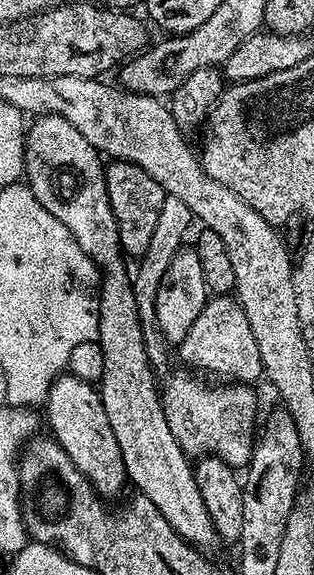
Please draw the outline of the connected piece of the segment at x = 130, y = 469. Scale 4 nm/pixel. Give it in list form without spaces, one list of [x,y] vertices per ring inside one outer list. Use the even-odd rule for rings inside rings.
[[[55,113],[34,116],[31,124],[24,130],[24,180],[29,189],[71,231],[75,243],[97,264],[99,270],[99,292],[97,295],[97,314],[99,315],[99,331],[96,342],[103,355],[103,371],[99,380],[99,392],[103,411],[107,411],[107,420],[111,422],[111,432],[119,443],[119,451],[123,451],[126,478],[131,482],[138,494],[151,503],[171,523],[171,527],[188,545],[202,551],[209,551],[219,538],[215,531],[215,523],[211,523],[211,515],[207,515],[207,507],[203,507],[203,495],[199,491],[199,483],[193,478],[193,465],[186,457],[175,435],[167,427],[167,415],[161,406],[159,381],[149,366],[147,353],[144,351],[143,329],[140,327],[139,309],[136,307],[133,294],[131,273],[125,270],[126,258],[123,256],[119,227],[115,223],[115,215],[111,211],[111,203],[107,199],[107,183],[105,182],[105,165],[102,154],[91,143],[83,139],[67,121]]]

